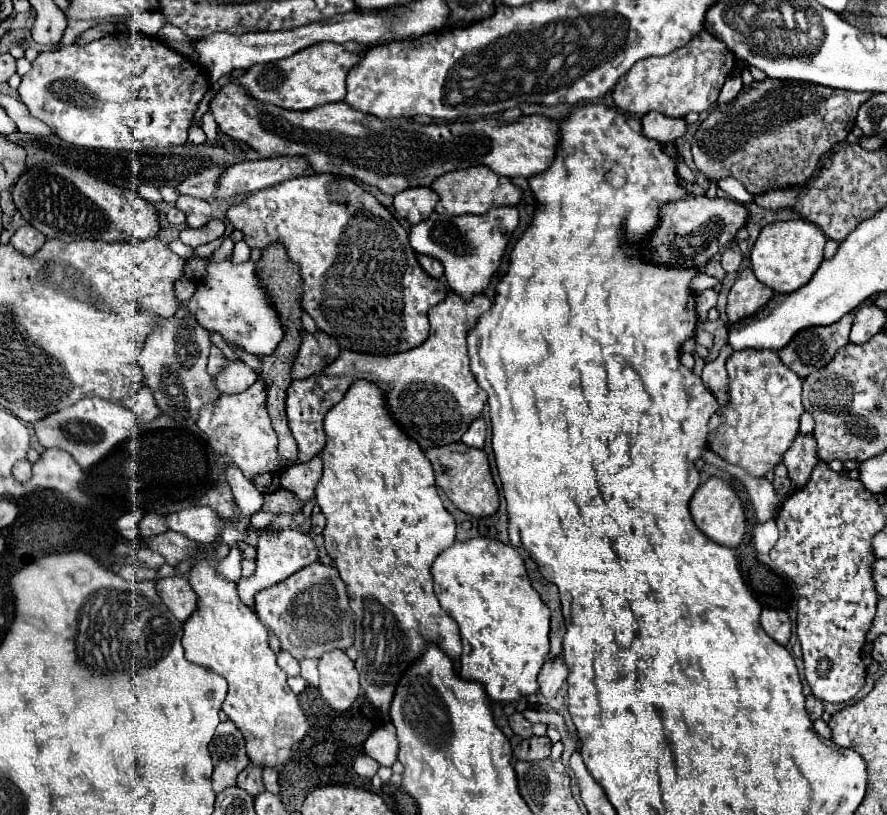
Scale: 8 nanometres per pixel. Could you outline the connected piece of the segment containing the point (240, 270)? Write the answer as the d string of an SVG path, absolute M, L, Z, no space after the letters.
M207 259L207 279L201 281L197 293L185 301L185 307L209 331L223 335L227 343L235 343L253 355L269 355L283 339L283 327L275 311L271 311L267 291L255 275L255 263L247 261L233 265L229 261L213 263Z

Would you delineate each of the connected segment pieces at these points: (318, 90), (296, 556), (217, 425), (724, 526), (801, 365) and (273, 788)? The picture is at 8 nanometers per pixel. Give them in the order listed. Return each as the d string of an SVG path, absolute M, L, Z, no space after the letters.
M323 41L323 43L315 43L313 47L305 47L305 51L297 51L291 57L271 61L265 65L253 65L239 79L223 77L219 79L219 83L225 85L225 83L235 81L235 83L245 85L251 91L251 95L259 101L273 103L283 109L305 111L305 109L319 107L323 103L335 103L343 99L345 97L345 75L361 59L363 57L357 51L351 51L345 45Z
M285 529L285 531L279 531L275 535L263 535L259 537L259 543L257 543L257 569L251 577L241 577L237 581L237 591L239 591L239 597L241 601L247 605L247 607L253 607L255 603L255 595L267 587L273 587L275 583L281 583L285 581L287 577L291 577L295 571L311 565L317 561L317 547L313 543L311 537L295 531L295 529Z
M255 381L249 389L241 393L221 393L219 399L203 405L199 409L197 425L208 446L215 451L215 463L225 469L233 461L247 479L257 473L273 473L279 465L277 457L277 435L271 427L267 409L265 409L265 391L263 383Z
M711 477L707 483L703 483L695 491L695 495L689 503L689 509L691 509L695 527L699 527L705 533L705 537L709 537L711 541L725 545L725 547L737 547L737 543L741 541L741 537L745 533L745 515L743 515L739 497L735 495L735 491L731 489L731 485L727 481Z
M855 311L847 313L833 325L827 327L809 327L799 331L787 347L779 349L779 359L795 371L801 379L811 371L827 367L827 363L835 357L835 353L849 343L851 323L855 319Z
M265 767L265 769L263 769L263 783L265 783L267 791L271 791L271 793L279 793L277 777L279 777L277 769L273 769L273 767Z

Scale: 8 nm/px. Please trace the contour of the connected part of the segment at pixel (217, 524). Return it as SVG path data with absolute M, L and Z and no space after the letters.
M189 507L177 513L167 513L165 523L169 529L183 533L191 541L211 543L223 531L221 517L211 507Z

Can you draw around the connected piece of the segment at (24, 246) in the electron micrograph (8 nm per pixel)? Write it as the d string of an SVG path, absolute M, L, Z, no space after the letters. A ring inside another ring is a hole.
M23 225L23 227L19 227L19 229L13 233L11 245L13 245L17 251L21 251L23 255L35 255L35 253L43 247L45 239L47 239L47 237L41 235L41 231L37 231L35 227Z

